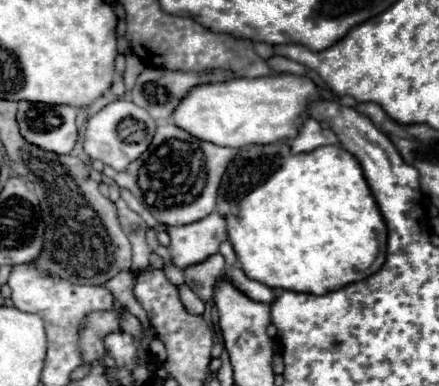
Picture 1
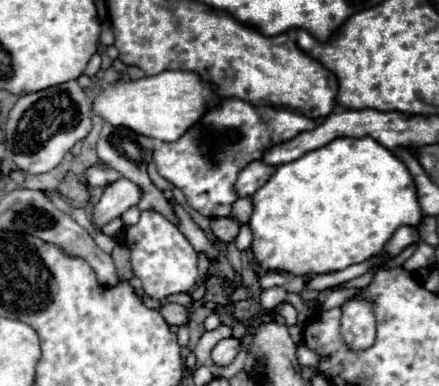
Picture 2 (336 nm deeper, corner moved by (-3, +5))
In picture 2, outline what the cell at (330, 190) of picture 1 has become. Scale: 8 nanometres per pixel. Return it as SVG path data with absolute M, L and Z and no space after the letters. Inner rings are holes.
M337 137L291 163L279 165L273 177L253 195L253 205L255 211L249 221L253 231L253 255L265 271L285 271L291 275L331 273L367 261L383 251L397 227L417 227L423 219L411 173L403 161L393 157L393 153L373 137Z

